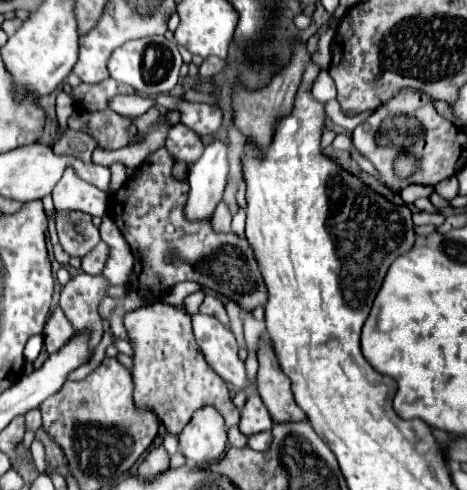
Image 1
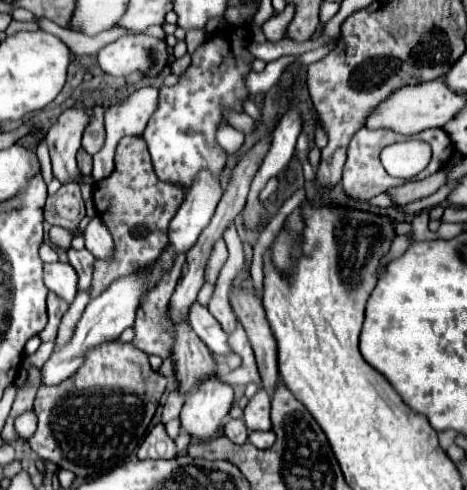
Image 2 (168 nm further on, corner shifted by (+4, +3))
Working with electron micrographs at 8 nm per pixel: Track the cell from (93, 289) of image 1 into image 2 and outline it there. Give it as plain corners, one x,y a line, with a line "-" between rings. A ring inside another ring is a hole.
54,262
44,266
44,282
50,292
60,296
64,302
72,304
78,292
78,274
70,264

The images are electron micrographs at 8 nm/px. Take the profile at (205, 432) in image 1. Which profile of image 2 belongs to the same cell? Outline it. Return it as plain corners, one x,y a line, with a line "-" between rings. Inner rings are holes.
208,380
204,386
200,386
200,390
196,390
196,394
192,394
192,398
188,398
182,406
180,412
180,424
182,430
190,434
190,438
194,442
210,442
212,438
216,438
220,434
220,428
228,416
228,410
232,406
232,388
230,384
224,384
222,380

